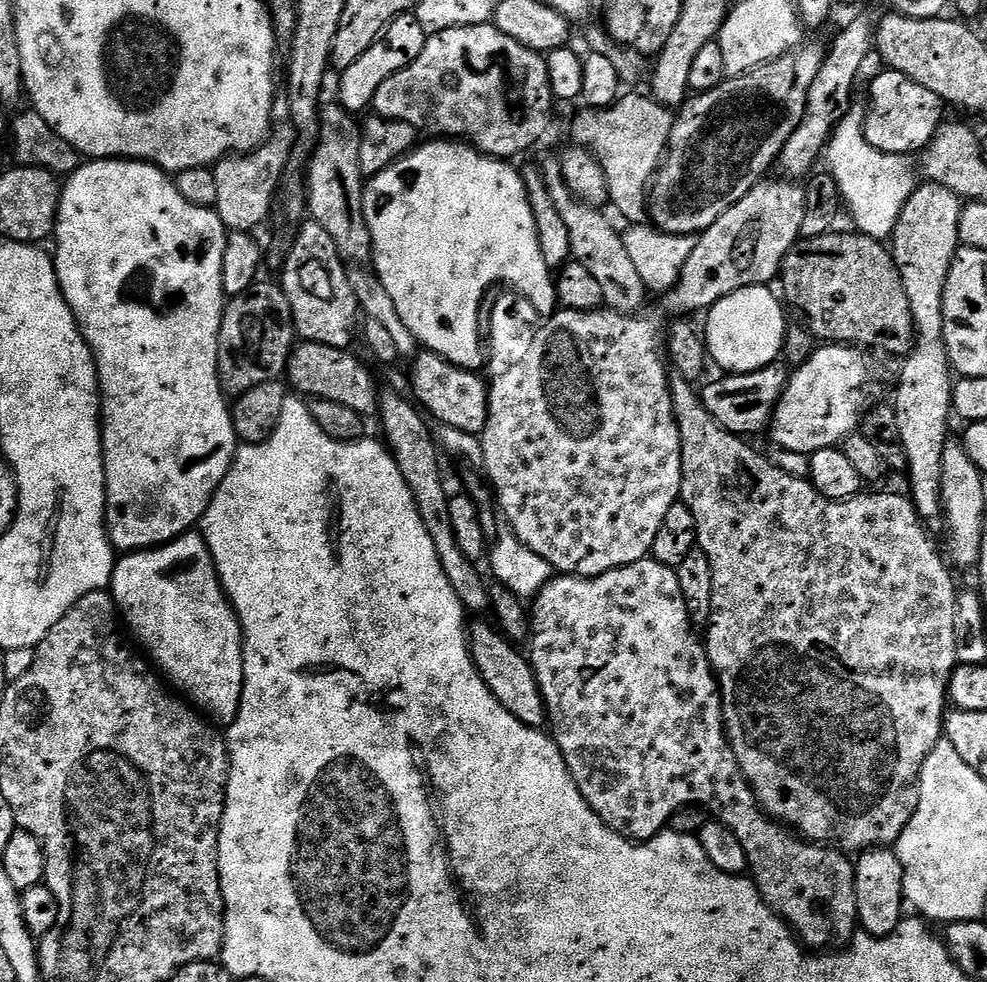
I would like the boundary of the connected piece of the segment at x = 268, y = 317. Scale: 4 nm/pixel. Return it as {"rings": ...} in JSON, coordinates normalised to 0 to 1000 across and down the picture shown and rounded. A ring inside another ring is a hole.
{"rings":[[[260,287],[252,297],[236,302],[228,311],[222,336],[224,395],[232,404],[240,405],[259,393],[282,387],[291,378],[301,344],[297,317],[285,290]]]}

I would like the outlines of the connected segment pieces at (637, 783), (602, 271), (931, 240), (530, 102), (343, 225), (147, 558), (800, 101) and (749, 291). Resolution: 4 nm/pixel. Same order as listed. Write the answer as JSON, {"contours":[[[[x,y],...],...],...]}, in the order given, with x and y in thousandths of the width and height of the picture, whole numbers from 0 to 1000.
{"contours":[[[[653,568],[638,576],[630,576],[618,580],[609,587],[585,587],[583,585],[567,585],[555,592],[541,609],[537,619],[537,671],[539,681],[545,690],[545,699],[549,703],[551,718],[555,720],[557,748],[567,761],[573,780],[580,786],[586,804],[590,804],[590,813],[601,825],[614,836],[628,851],[641,857],[661,855],[674,846],[681,838],[681,830],[692,823],[708,821],[717,824],[718,828],[728,838],[735,839],[744,849],[748,849],[748,857],[752,857],[752,866],[756,866],[756,874],[764,899],[770,905],[774,918],[780,922],[783,929],[794,934],[804,946],[812,962],[819,967],[851,967],[863,960],[863,954],[869,948],[869,919],[867,918],[867,882],[854,867],[843,862],[820,857],[812,853],[803,844],[785,836],[766,814],[766,805],[762,803],[757,791],[751,785],[751,778],[746,774],[745,764],[738,751],[734,735],[734,714],[729,693],[717,671],[717,661],[714,653],[705,649],[698,625],[697,615],[687,593],[685,579],[676,578],[666,570]]],[[[566,158],[555,159],[545,167],[549,181],[557,193],[557,202],[561,202],[561,212],[573,226],[573,235],[578,237],[578,251],[580,252],[579,264],[583,268],[594,271],[602,284],[610,291],[612,310],[621,318],[635,318],[644,320],[649,317],[652,310],[655,294],[651,289],[651,281],[646,278],[638,263],[637,256],[631,249],[629,233],[624,233],[611,219],[609,213],[598,210],[587,204],[578,193],[569,181],[569,169]]],[[[943,185],[933,186],[922,198],[917,212],[910,222],[909,230],[902,241],[902,256],[910,271],[910,279],[914,283],[914,291],[918,291],[918,303],[922,303],[922,316],[928,333],[928,348],[923,358],[915,364],[916,372],[912,375],[912,388],[908,391],[908,411],[906,419],[910,438],[914,442],[915,453],[918,454],[920,466],[919,483],[924,492],[922,508],[928,514],[928,522],[933,530],[945,532],[954,525],[954,466],[956,455],[963,450],[960,444],[960,427],[966,427],[965,397],[967,394],[967,376],[960,362],[960,353],[956,347],[956,296],[958,283],[963,283],[963,271],[967,267],[969,257],[974,253],[971,226],[975,205],[961,191]]],[[[498,22],[437,34],[421,62],[387,84],[380,105],[393,106],[396,102],[410,102],[413,106],[438,110],[438,130],[442,133],[439,135],[469,141],[490,158],[504,161],[527,159],[534,151],[541,150],[559,126],[561,107],[552,58],[521,43],[521,39],[513,39]]],[[[329,105],[324,116],[324,144],[320,146],[320,154],[310,168],[312,187],[310,186],[310,212],[315,223],[338,242],[338,251],[342,251],[344,262],[351,267],[357,265],[361,269],[373,269],[377,263],[377,239],[375,230],[369,221],[369,193],[371,181],[367,177],[367,165],[363,165],[363,149],[367,149],[365,132],[367,126],[358,115],[352,114],[348,106]]],[[[198,541],[187,542],[161,558],[123,565],[118,571],[111,602],[129,643],[142,651],[141,659],[169,689],[173,700],[183,701],[178,703],[216,734],[224,733],[219,735],[227,739],[234,737],[243,723],[247,707],[247,643],[227,603],[223,586],[219,582],[219,573],[206,545]]],[[[812,44],[810,48],[802,50],[801,53],[795,54],[794,57],[788,58],[786,61],[780,61],[767,69],[762,69],[750,77],[736,79],[727,89],[718,94],[711,94],[702,97],[693,103],[684,115],[681,123],[681,131],[679,132],[679,141],[677,142],[677,153],[673,156],[672,164],[669,168],[669,174],[665,176],[659,188],[659,224],[662,229],[670,236],[679,239],[702,240],[714,236],[723,226],[727,226],[727,222],[732,222],[732,218],[736,218],[736,214],[740,214],[740,210],[748,207],[753,200],[760,198],[760,193],[771,183],[779,178],[778,170],[785,168],[790,161],[790,155],[800,136],[804,134],[807,128],[813,124],[813,120],[817,116],[817,108],[819,107],[819,97],[821,96],[821,88],[825,84],[825,79],[829,79],[829,71],[835,66],[835,58],[837,56],[834,48],[830,49],[827,45]]],[[[765,289],[759,293],[748,295],[736,303],[732,303],[726,310],[716,315],[717,331],[711,335],[713,349],[717,352],[717,360],[722,372],[725,371],[738,381],[751,379],[767,379],[775,375],[777,371],[785,371],[791,366],[794,357],[794,342],[797,340],[800,330],[794,327],[794,314],[791,302],[782,298],[781,292],[773,289]]]]}

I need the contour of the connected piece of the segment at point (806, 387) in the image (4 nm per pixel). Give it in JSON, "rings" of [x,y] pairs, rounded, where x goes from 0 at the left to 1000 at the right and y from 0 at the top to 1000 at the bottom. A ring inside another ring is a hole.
{"rings":[[[840,349],[828,353],[798,384],[796,397],[782,423],[783,453],[820,465],[829,458],[854,453],[855,447],[872,435],[880,414],[875,398],[883,387],[883,371],[878,362],[867,352]]]}

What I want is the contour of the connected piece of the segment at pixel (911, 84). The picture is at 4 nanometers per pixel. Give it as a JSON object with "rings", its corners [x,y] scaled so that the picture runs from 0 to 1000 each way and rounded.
{"rings":[[[895,71],[883,81],[883,99],[877,102],[878,114],[875,122],[875,136],[883,150],[904,158],[920,159],[928,155],[935,156],[942,144],[948,140],[948,133],[957,125],[958,107],[930,84],[918,75]]]}

